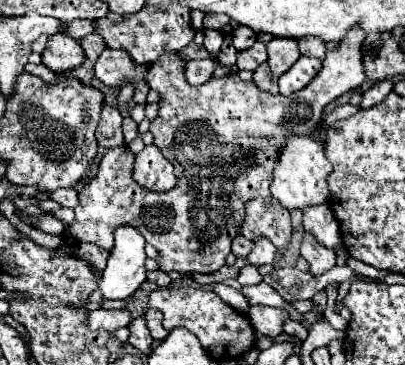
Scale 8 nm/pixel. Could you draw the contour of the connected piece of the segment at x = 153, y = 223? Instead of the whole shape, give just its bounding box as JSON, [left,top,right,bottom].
[67,28,365,274]

